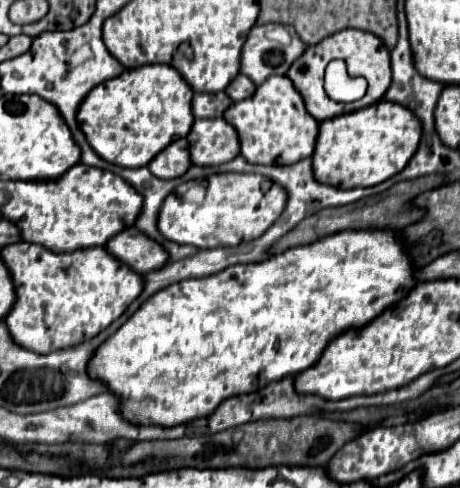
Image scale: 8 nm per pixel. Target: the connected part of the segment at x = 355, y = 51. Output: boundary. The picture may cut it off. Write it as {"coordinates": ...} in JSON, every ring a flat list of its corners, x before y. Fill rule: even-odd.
{"coordinates":[[340,30,328,38,324,38,320,44,316,46,308,46,304,50,304,54,300,58,296,58,296,64,292,64,286,72,286,76,292,80,294,88,300,92,300,96,304,98,304,106,308,110,308,114,312,118,316,118,318,122,340,116,344,112,352,112,352,110,360,110,366,108,370,104,376,104,384,98,384,92,388,90,388,84,392,80,392,72,390,72,390,54,384,48,384,44,380,44,380,40,376,40,376,36,372,36,370,32,360,32,360,30],[340,58,346,62,348,74,350,76,362,76,368,82,368,90,366,94,352,104,338,104,334,100,328,98,326,90,324,90,324,70,328,66,330,60]]}

